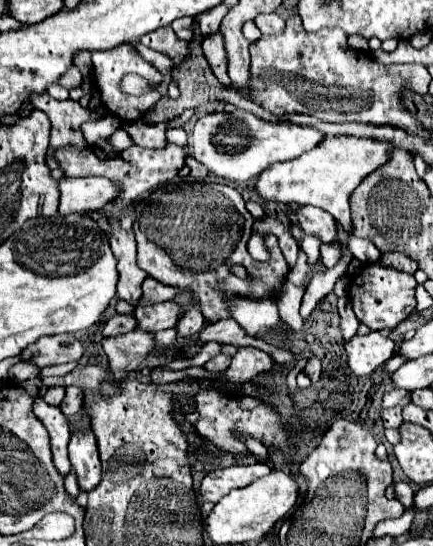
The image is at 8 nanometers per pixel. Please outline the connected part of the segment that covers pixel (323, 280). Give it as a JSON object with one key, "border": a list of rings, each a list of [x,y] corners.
{"border":[[[346,247],[346,249],[344,249],[342,263],[340,263],[338,267],[332,267],[332,269],[328,269],[324,275],[318,275],[318,277],[314,277],[314,279],[310,281],[310,285],[308,285],[306,293],[304,293],[304,299],[302,299],[302,307],[300,307],[300,315],[302,315],[304,321],[306,321],[306,319],[310,317],[310,313],[314,311],[316,303],[318,303],[324,295],[328,295],[328,293],[332,291],[336,279],[344,273],[344,269],[348,267],[350,261],[352,261],[352,253],[350,253],[350,249]]]}

